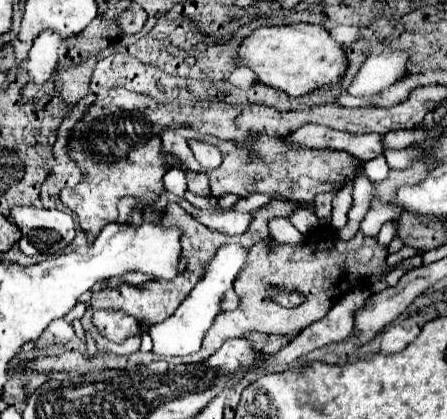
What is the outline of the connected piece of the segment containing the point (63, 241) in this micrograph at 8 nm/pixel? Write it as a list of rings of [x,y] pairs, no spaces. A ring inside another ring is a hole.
[[[14,206],[12,222],[20,228],[20,250],[26,256],[58,256],[74,240],[74,216],[58,208]]]

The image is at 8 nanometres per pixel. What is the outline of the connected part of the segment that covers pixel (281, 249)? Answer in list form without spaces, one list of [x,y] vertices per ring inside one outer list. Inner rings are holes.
[[[330,226],[318,228],[318,240],[308,238],[298,246],[288,246],[276,240],[262,240],[258,242],[258,268],[244,268],[244,272],[238,276],[236,282],[236,294],[240,296],[240,306],[230,312],[222,312],[216,316],[214,324],[204,336],[200,352],[192,354],[192,362],[206,360],[212,352],[216,352],[224,340],[228,338],[242,338],[248,332],[262,332],[262,334],[286,334],[286,336],[298,336],[300,330],[310,326],[312,322],[326,316],[326,312],[332,308],[332,300],[336,298],[336,290],[332,288],[346,288],[346,278],[350,270],[350,288],[358,286],[364,278],[372,276],[374,272],[390,270],[386,266],[386,248],[378,246],[376,238],[366,238],[362,232],[358,232],[352,240],[340,240],[336,230]],[[342,282],[342,286],[340,286]],[[268,286],[280,286],[284,290],[300,290],[306,294],[306,302],[298,308],[282,308],[274,304],[266,288]],[[330,288],[330,290],[324,290]]]

